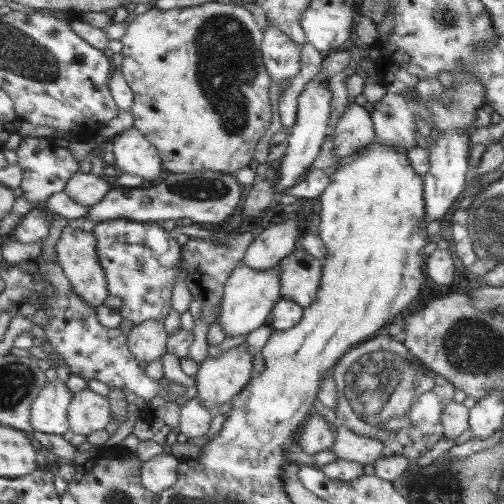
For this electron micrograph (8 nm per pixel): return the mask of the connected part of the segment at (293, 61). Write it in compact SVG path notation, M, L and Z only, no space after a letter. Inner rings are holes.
M266 27L262 32L260 57L271 82L279 84L279 90L287 89L284 78L292 79L299 72L300 49L301 46L281 34L277 28Z

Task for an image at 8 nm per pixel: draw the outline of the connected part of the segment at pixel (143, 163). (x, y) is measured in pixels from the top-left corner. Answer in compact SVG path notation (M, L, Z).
M134 126L118 133L111 142L111 151L118 168L143 180L161 176L162 157L146 134Z

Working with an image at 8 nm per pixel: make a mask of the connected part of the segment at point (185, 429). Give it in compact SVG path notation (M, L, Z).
M194 396L180 407L179 412L180 432L189 441L200 442L203 440L203 435L209 429L209 422L214 411L203 406L202 402Z

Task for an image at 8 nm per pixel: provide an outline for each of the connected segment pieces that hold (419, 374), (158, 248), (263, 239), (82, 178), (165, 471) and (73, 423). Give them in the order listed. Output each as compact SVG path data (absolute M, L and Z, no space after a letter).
M384 333L375 334L357 347L346 350L331 369L337 400L334 406L336 424L345 426L357 436L375 438L383 446L382 455L399 454L407 460L417 459L444 438L439 421L442 408L452 400L452 384L423 367L404 347L402 341Z
M113 219L96 223L92 232L101 264L107 275L110 295L123 300L123 305L119 308L122 317L130 320L133 326L151 319L165 320L173 308L175 279L182 270L182 245L175 239L176 232L165 230L160 222L137 222L131 219Z
M291 219L267 226L247 245L242 261L250 269L271 268L297 246L297 238L299 228Z
M78 172L67 183L64 190L75 202L91 207L101 202L113 186L110 182L92 173Z
M163 451L151 460L143 463L143 486L153 493L161 494L179 480L179 460Z
M88 388L74 393L68 413L71 431L86 438L106 430L113 417L109 398Z

